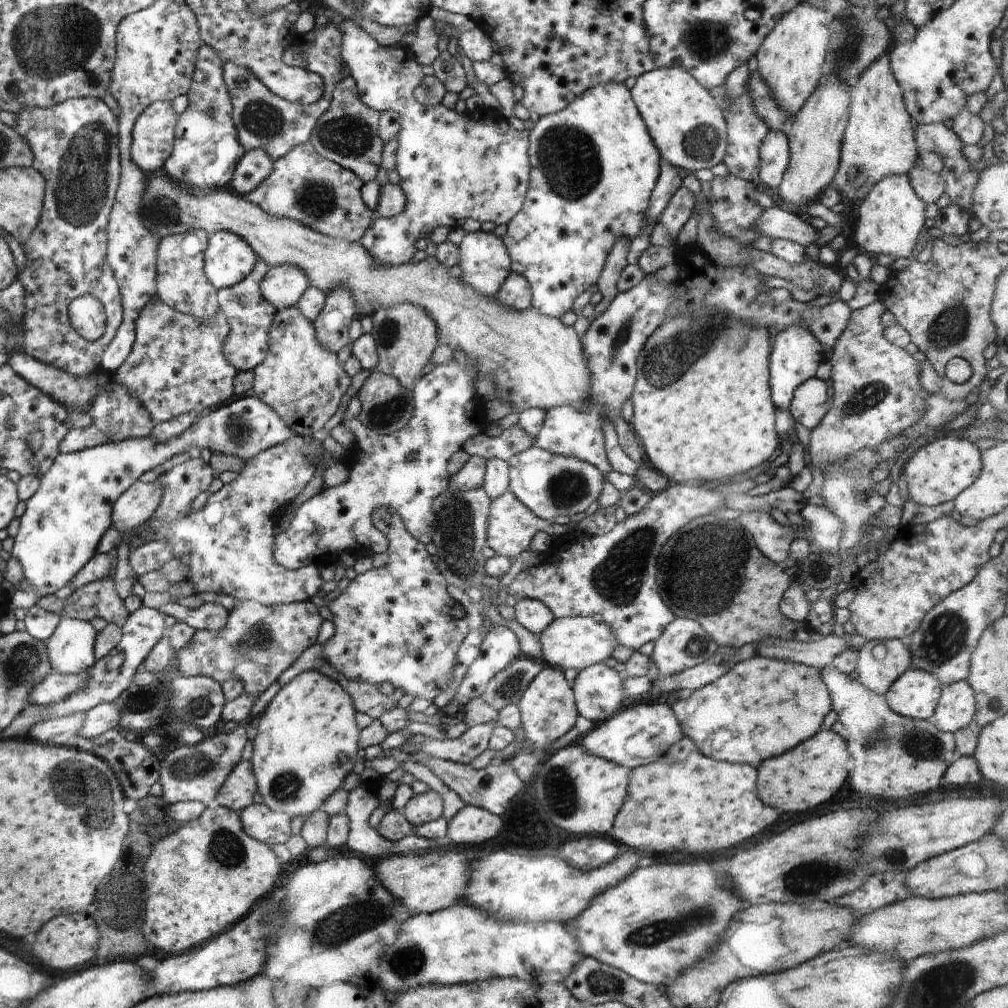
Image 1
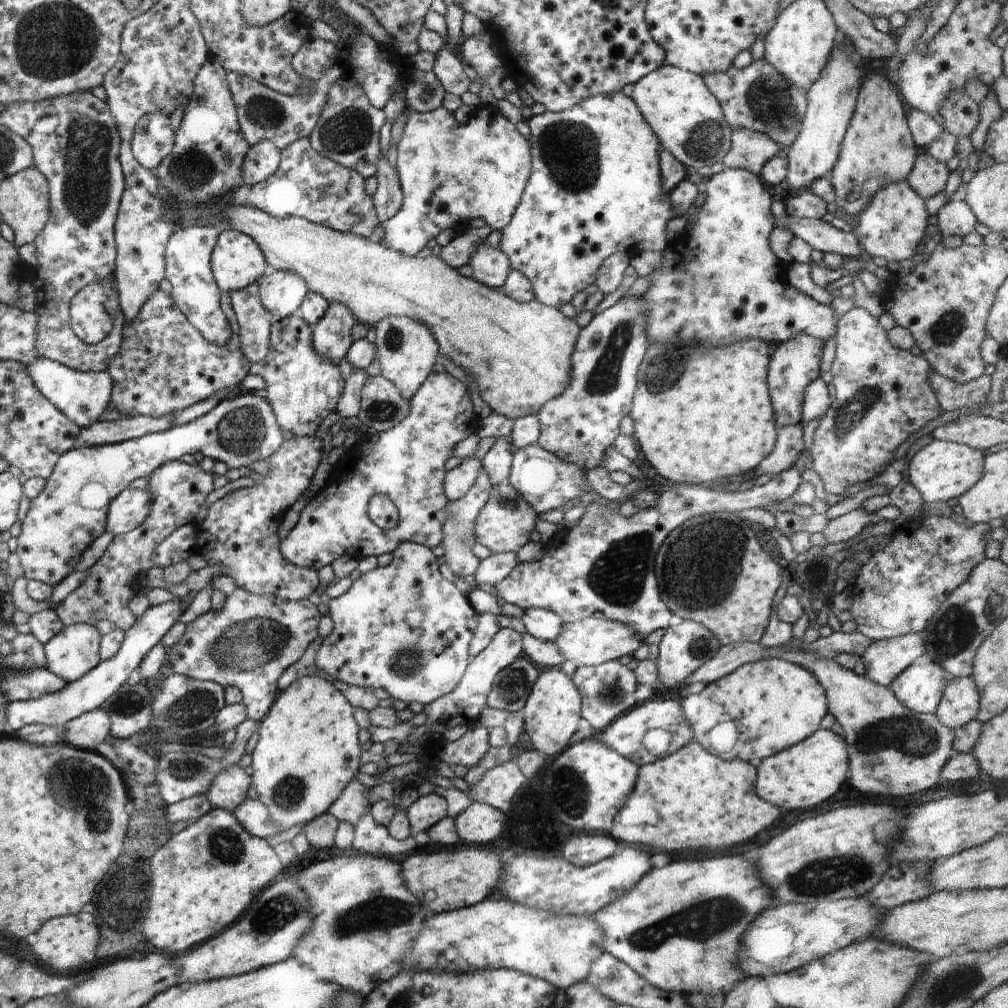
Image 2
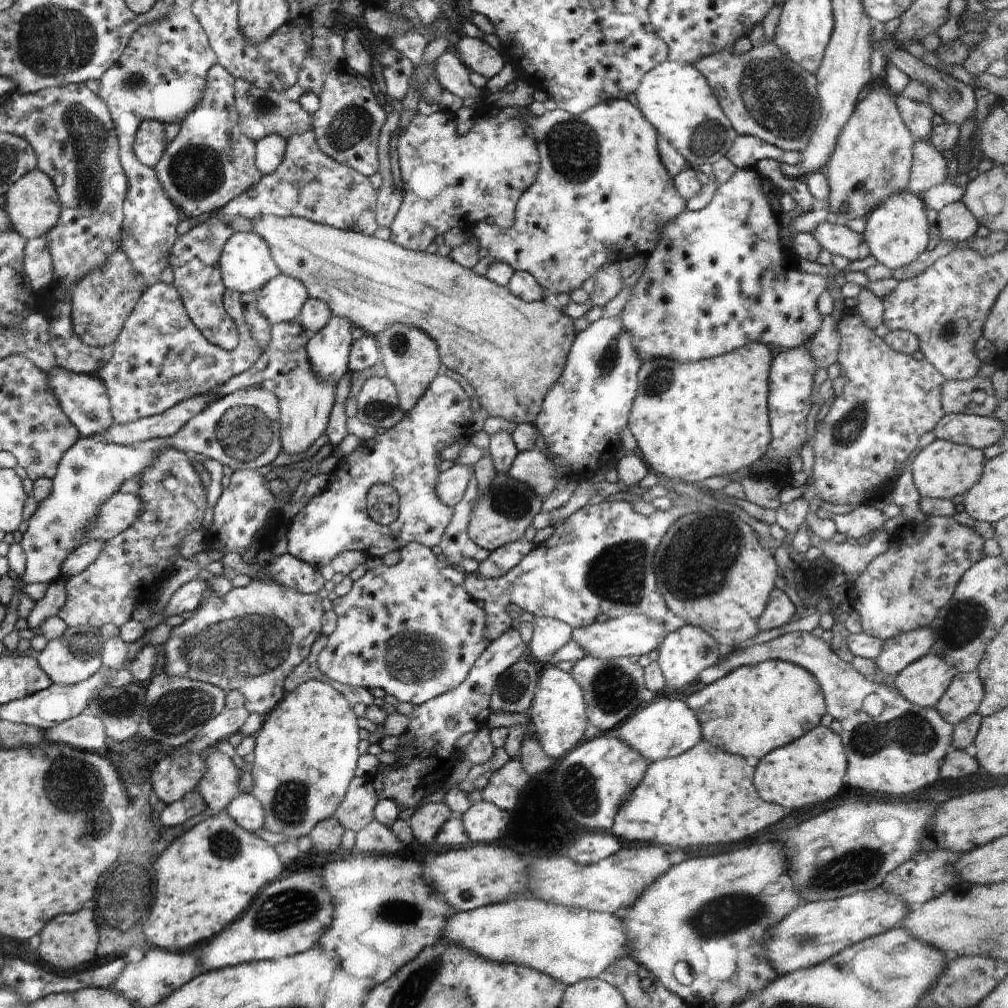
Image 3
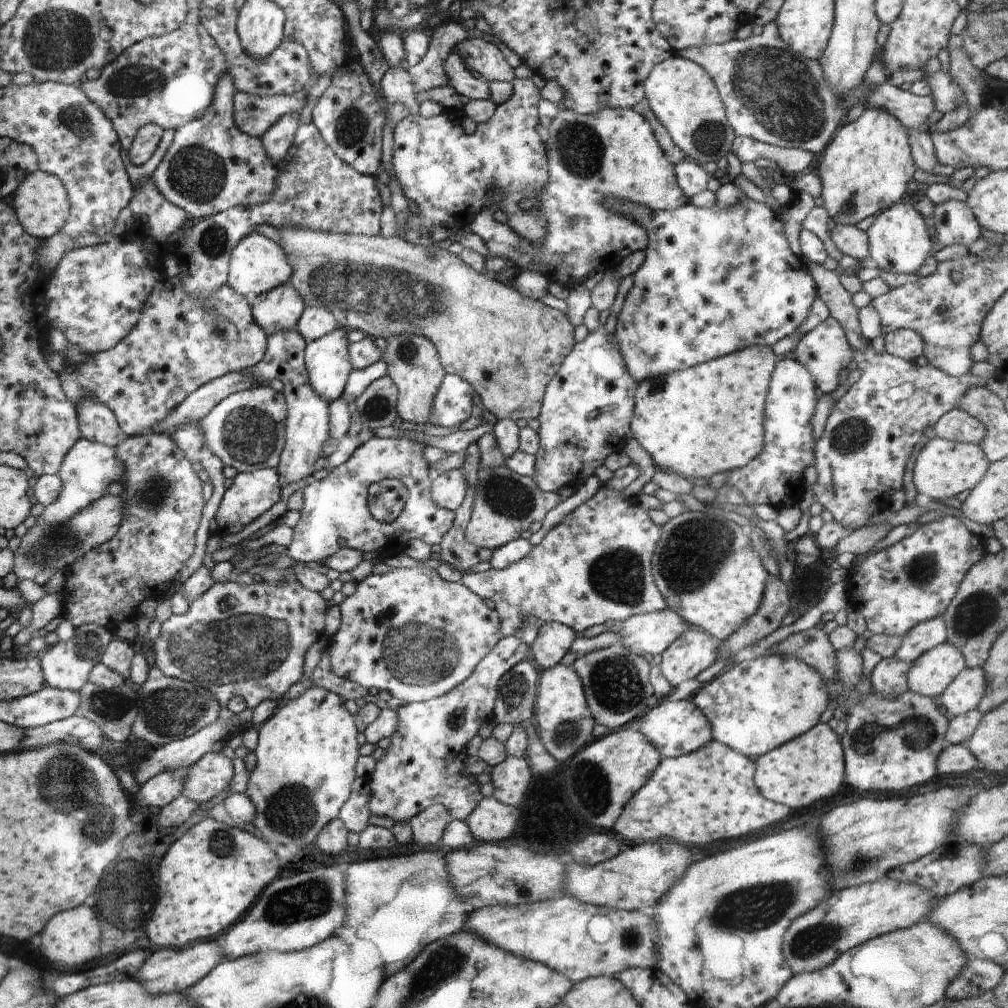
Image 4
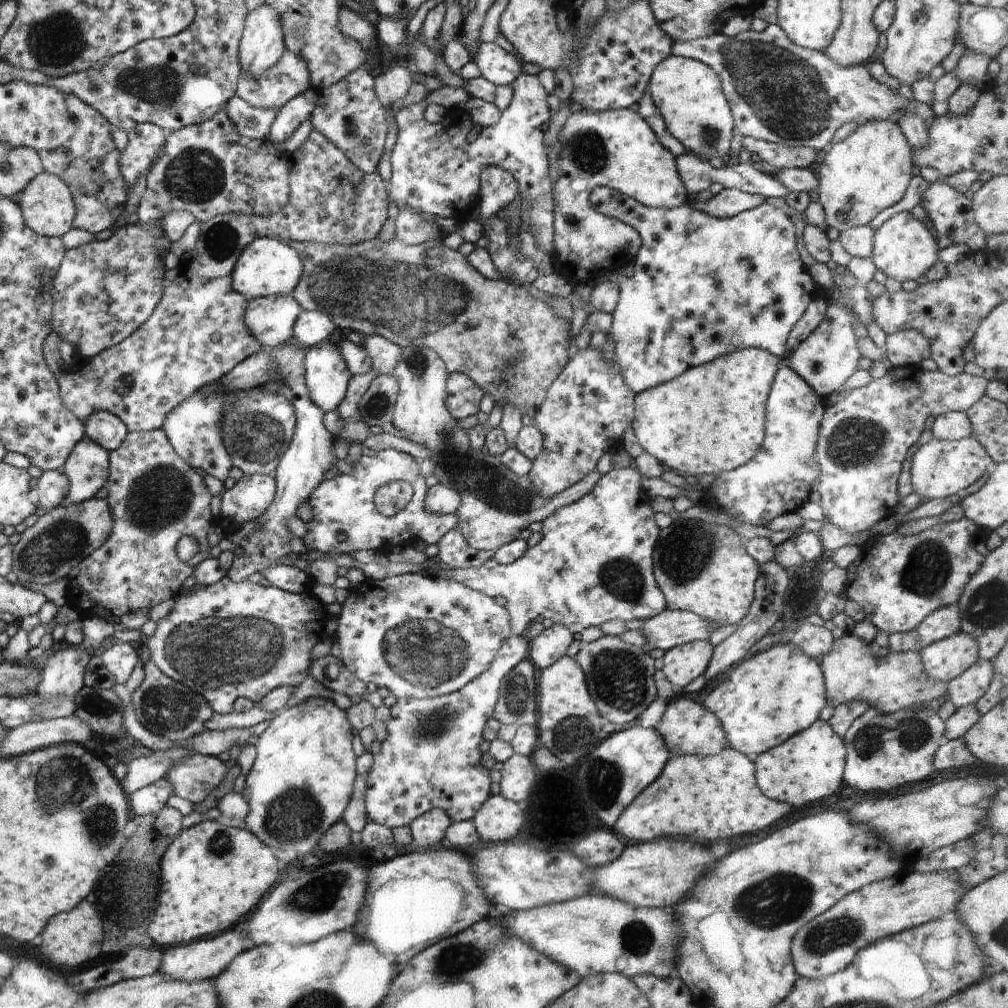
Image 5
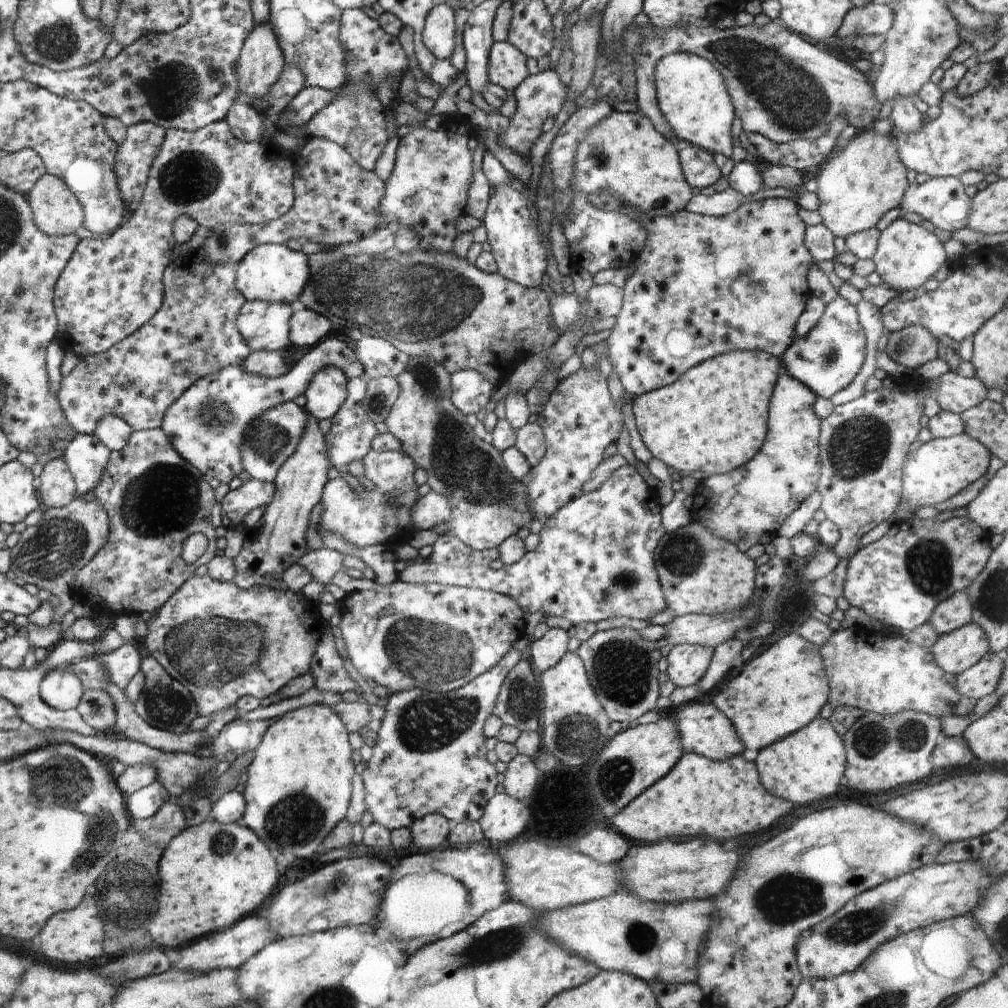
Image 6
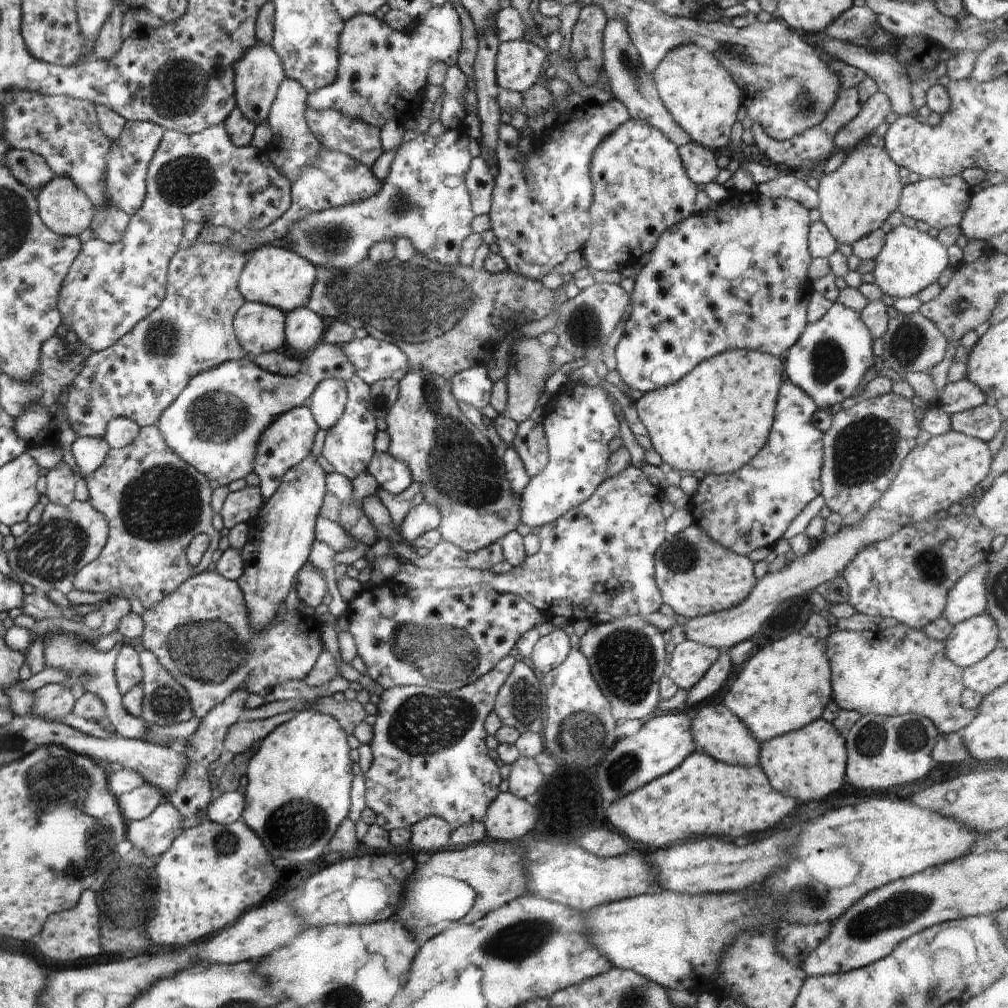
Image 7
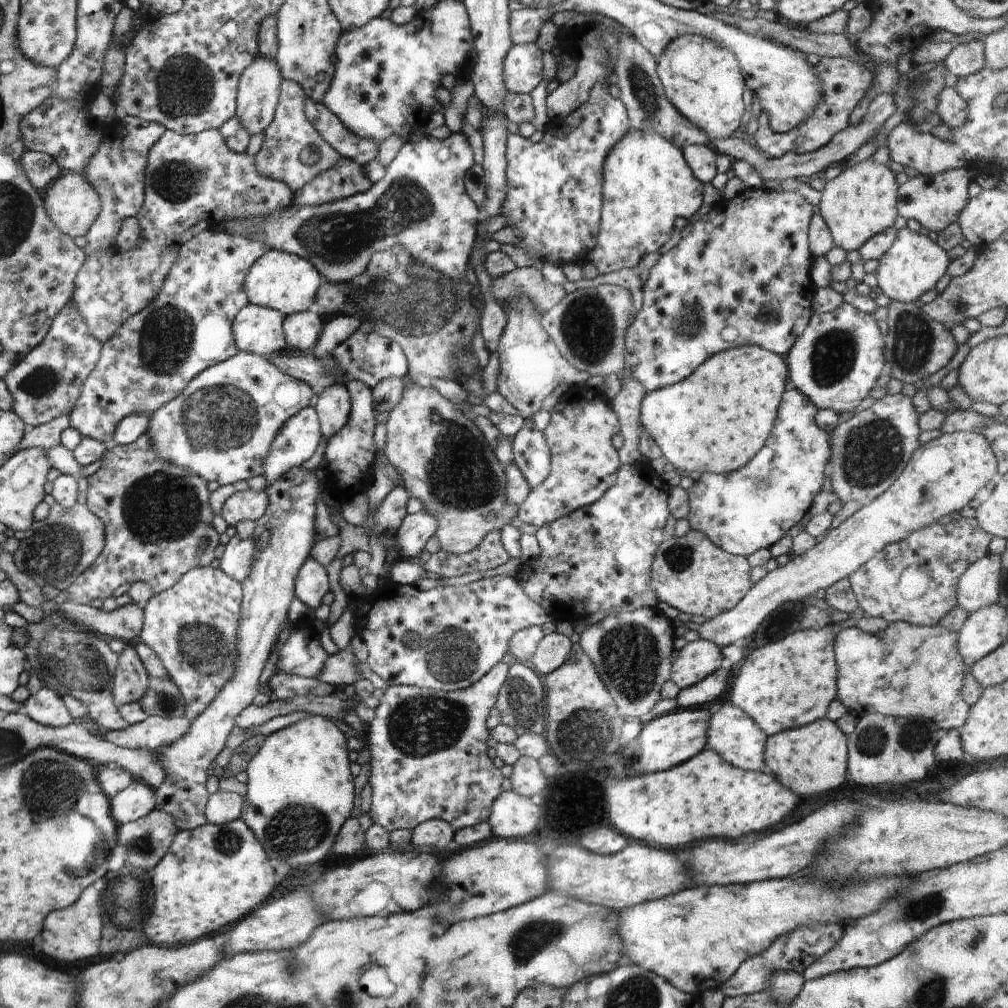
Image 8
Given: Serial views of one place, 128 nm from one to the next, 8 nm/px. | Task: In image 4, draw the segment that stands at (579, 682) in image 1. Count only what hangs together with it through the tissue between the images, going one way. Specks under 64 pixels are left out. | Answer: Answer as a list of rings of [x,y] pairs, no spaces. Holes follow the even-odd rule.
[[[617,643],[580,656],[574,662],[572,668],[582,682],[588,709],[596,725],[614,730],[631,720],[642,720],[649,712],[648,698],[655,695],[648,679],[651,664],[638,655]]]

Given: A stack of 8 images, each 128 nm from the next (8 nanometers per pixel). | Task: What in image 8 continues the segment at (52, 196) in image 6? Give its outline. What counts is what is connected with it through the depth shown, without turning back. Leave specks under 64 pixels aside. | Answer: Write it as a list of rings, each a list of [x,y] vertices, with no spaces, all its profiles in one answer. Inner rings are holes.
[[[78,173],[59,175],[48,187],[46,192],[45,208],[54,224],[68,236],[84,236],[90,227],[99,218],[102,210],[101,196],[97,190]]]

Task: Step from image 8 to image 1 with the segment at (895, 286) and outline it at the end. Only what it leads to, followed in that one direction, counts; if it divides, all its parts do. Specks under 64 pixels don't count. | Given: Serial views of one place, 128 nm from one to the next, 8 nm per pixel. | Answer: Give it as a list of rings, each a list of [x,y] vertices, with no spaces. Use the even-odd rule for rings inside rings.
[[[908,174],[882,178],[865,195],[858,208],[858,226],[854,232],[858,248],[870,254],[892,254],[897,258],[913,259],[912,251],[925,225],[925,206],[915,194]]]

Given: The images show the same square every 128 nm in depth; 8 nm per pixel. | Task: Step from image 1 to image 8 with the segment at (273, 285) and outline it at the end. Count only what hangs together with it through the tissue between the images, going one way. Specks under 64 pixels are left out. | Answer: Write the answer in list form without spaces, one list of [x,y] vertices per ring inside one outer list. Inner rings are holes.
[[[248,303],[234,317],[232,332],[239,351],[268,356],[284,350],[285,316],[277,310]]]

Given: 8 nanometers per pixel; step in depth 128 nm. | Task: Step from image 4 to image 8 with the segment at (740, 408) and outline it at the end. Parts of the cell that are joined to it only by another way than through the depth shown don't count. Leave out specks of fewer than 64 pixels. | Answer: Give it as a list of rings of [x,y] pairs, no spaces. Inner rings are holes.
[[[742,345],[722,351],[721,353],[718,352],[710,356],[710,358],[698,366],[690,376],[687,376],[680,382],[666,388],[647,391],[640,407],[641,425],[643,426],[643,430],[646,431],[646,434],[656,441],[656,444],[660,447],[664,458],[666,458],[668,462],[672,462],[675,468],[680,468],[682,472],[694,472],[694,470],[696,470],[702,473],[718,473],[727,475],[728,473],[742,468],[745,464],[748,464],[748,462],[750,462],[750,460],[756,456],[756,453],[764,446],[764,443],[768,436],[770,436],[770,431],[774,426],[782,395],[786,392],[785,384],[787,376],[787,364],[784,363],[782,357],[779,354],[770,352],[770,350],[760,348],[759,346]]]

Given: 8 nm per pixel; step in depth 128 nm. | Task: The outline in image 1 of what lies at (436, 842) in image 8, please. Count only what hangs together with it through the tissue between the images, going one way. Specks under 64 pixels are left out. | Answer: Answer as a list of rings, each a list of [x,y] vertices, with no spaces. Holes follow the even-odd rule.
[[[433,789],[413,795],[404,810],[404,817],[412,826],[428,823],[443,816],[442,796]]]

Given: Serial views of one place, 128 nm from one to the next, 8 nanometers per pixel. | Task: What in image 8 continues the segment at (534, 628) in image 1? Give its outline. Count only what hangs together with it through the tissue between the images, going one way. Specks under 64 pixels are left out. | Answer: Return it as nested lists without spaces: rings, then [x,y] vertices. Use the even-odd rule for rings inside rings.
[[[556,631],[550,635],[544,635],[529,662],[530,667],[540,674],[550,674],[570,656],[571,644],[567,635]]]

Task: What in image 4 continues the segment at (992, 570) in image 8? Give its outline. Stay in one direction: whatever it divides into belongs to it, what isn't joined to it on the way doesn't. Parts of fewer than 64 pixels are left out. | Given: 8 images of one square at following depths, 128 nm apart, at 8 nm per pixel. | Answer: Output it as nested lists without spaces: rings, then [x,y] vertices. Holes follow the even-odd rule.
[[[943,616],[918,624],[902,636],[901,646],[894,657],[912,663],[928,650],[943,644],[946,641],[946,634]]]

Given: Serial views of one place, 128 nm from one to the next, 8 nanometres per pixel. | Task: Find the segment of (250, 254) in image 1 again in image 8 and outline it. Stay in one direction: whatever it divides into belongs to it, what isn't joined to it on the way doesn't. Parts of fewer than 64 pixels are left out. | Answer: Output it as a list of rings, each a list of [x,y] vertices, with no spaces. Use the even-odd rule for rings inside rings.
[[[267,249],[264,256],[250,266],[244,279],[244,289],[250,303],[280,311],[285,317],[313,309],[320,284],[321,274],[307,260],[274,249]]]

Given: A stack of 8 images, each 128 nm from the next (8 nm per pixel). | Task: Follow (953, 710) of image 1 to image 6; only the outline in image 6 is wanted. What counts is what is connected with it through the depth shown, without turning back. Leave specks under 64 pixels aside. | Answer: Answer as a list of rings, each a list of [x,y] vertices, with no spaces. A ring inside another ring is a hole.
[[[992,652],[985,654],[974,666],[956,675],[960,696],[980,700],[992,694],[1002,678],[1003,668],[1003,655]]]

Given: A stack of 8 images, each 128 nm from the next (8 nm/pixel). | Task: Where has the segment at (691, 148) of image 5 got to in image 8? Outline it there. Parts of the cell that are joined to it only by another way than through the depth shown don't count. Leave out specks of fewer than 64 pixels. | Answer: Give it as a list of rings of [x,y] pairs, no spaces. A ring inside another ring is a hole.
[[[684,34],[684,36],[678,36],[671,40],[670,44],[662,50],[662,54],[657,58],[657,73],[662,82],[663,92],[672,106],[686,120],[706,132],[710,143],[718,138],[728,138],[733,136],[734,132],[740,131],[740,118],[745,112],[742,98],[745,76],[742,76],[742,68],[736,60],[734,52],[716,44],[714,40],[694,34]]]

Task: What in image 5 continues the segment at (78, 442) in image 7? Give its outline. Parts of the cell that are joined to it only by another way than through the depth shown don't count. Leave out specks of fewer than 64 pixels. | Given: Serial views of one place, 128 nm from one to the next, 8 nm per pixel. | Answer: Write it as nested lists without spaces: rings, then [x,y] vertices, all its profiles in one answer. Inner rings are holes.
[[[88,436],[73,449],[62,472],[69,481],[69,490],[62,506],[82,503],[93,499],[108,483],[110,451],[92,441]]]

